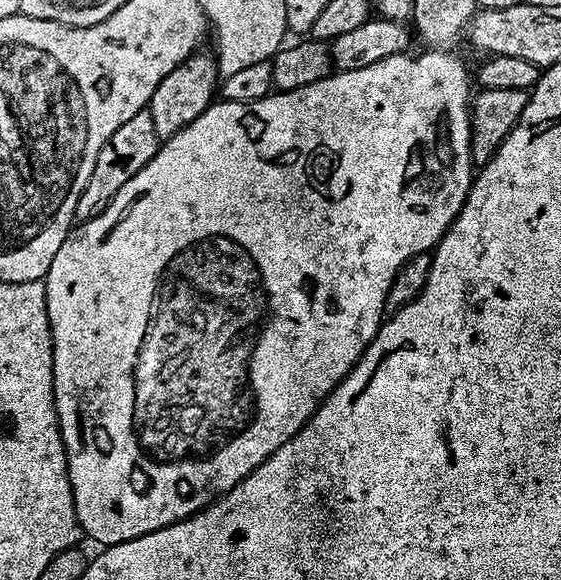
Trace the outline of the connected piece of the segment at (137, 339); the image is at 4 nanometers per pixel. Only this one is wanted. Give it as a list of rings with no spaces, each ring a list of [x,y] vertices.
[[[426,51],[415,59],[410,56],[410,53],[403,53],[384,57],[384,61],[376,61],[372,65],[364,65],[364,69],[334,71],[312,85],[304,85],[304,89],[271,93],[256,101],[247,103],[237,103],[231,99],[215,101],[204,109],[204,113],[200,113],[200,117],[196,117],[196,121],[180,129],[180,133],[176,133],[171,139],[165,140],[152,157],[152,161],[148,161],[148,165],[144,165],[144,169],[140,169],[136,177],[127,181],[124,189],[120,189],[120,193],[112,197],[112,201],[99,215],[79,222],[66,236],[64,245],[60,245],[56,257],[52,257],[52,265],[44,280],[50,340],[54,346],[52,353],[54,404],[58,414],[58,428],[62,434],[62,444],[66,450],[66,467],[70,470],[70,484],[74,494],[74,512],[78,518],[78,526],[85,534],[87,531],[96,542],[102,543],[98,545],[132,541],[144,533],[164,529],[190,515],[195,515],[218,496],[225,495],[241,479],[248,477],[252,469],[256,469],[269,455],[276,453],[280,445],[287,443],[314,416],[318,406],[330,396],[332,389],[336,389],[339,381],[354,368],[356,361],[360,361],[364,349],[368,349],[368,345],[382,327],[384,316],[387,314],[388,289],[392,289],[392,281],[396,273],[402,268],[404,261],[416,257],[416,253],[433,252],[444,237],[444,233],[452,225],[454,218],[460,213],[470,192],[470,185],[474,182],[476,168],[470,156],[470,109],[472,106],[470,83],[472,87],[471,72],[470,75],[466,72],[465,65],[456,56],[449,55],[446,51]]]

